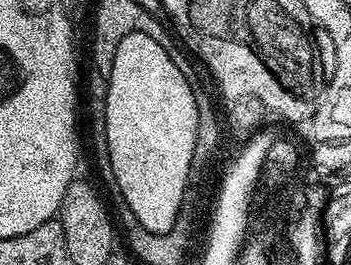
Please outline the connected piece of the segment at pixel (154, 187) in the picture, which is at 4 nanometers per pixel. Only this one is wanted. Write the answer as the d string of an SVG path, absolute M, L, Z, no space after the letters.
M132 32L119 42L115 50L113 66L107 74L108 88L105 96L105 126L106 144L109 147L112 183L117 183L117 188L121 191L121 196L125 199L124 207L149 231L169 232L175 226L176 216L179 214L181 203L184 200L186 188L189 185L189 167L192 162L193 154L193 124L197 124L197 116L193 116L193 96L189 96L189 88L185 85L185 80L181 80L181 72L177 72L177 66L171 58L167 48L164 48L155 38L151 38L142 32Z

